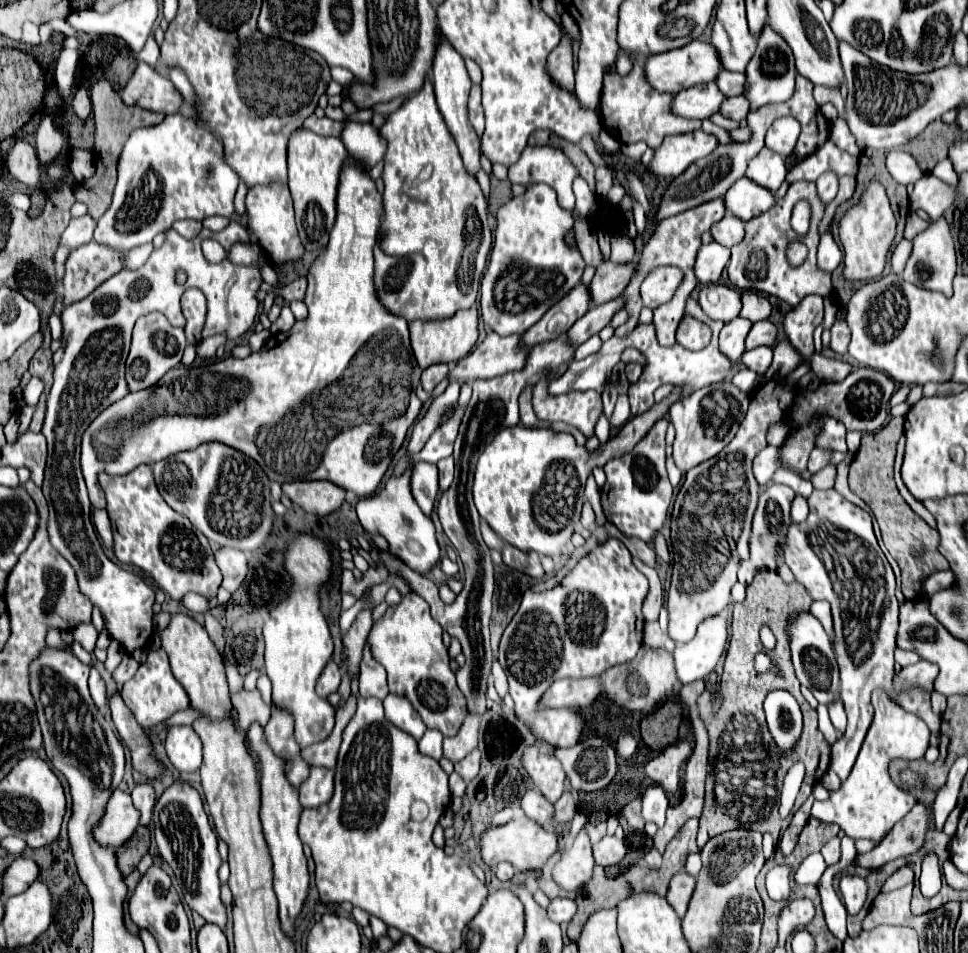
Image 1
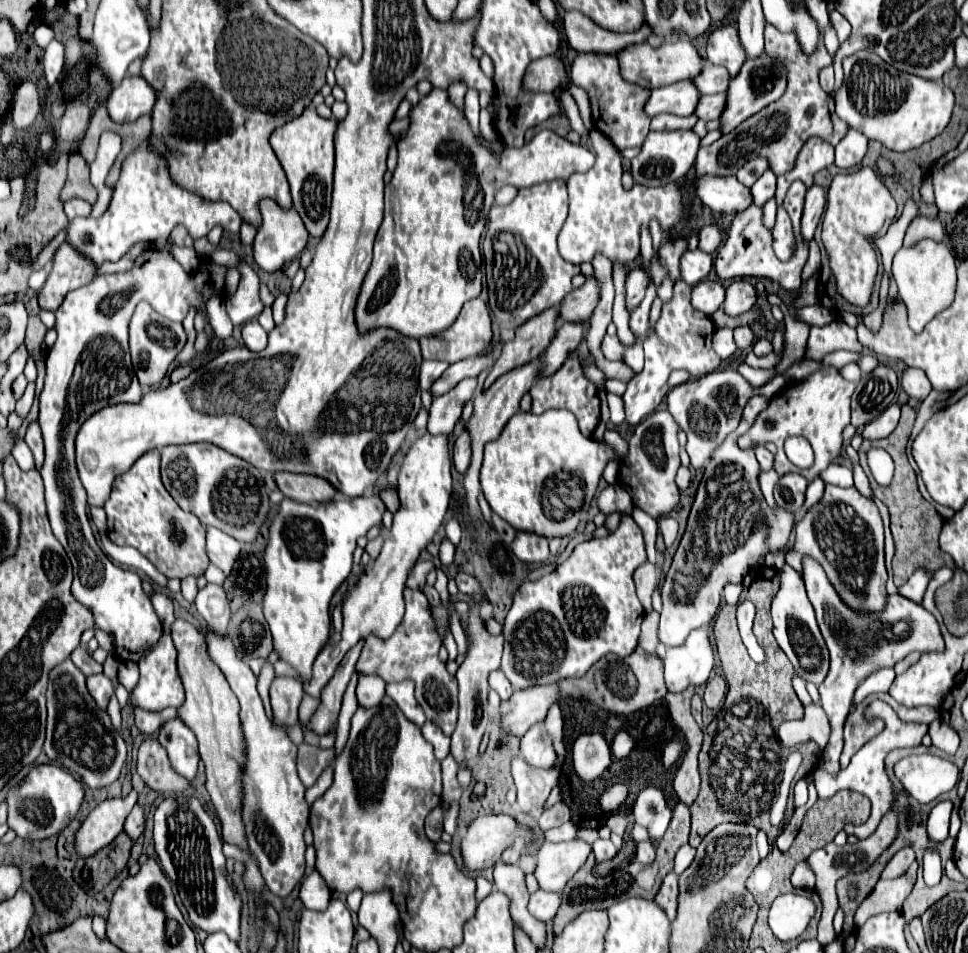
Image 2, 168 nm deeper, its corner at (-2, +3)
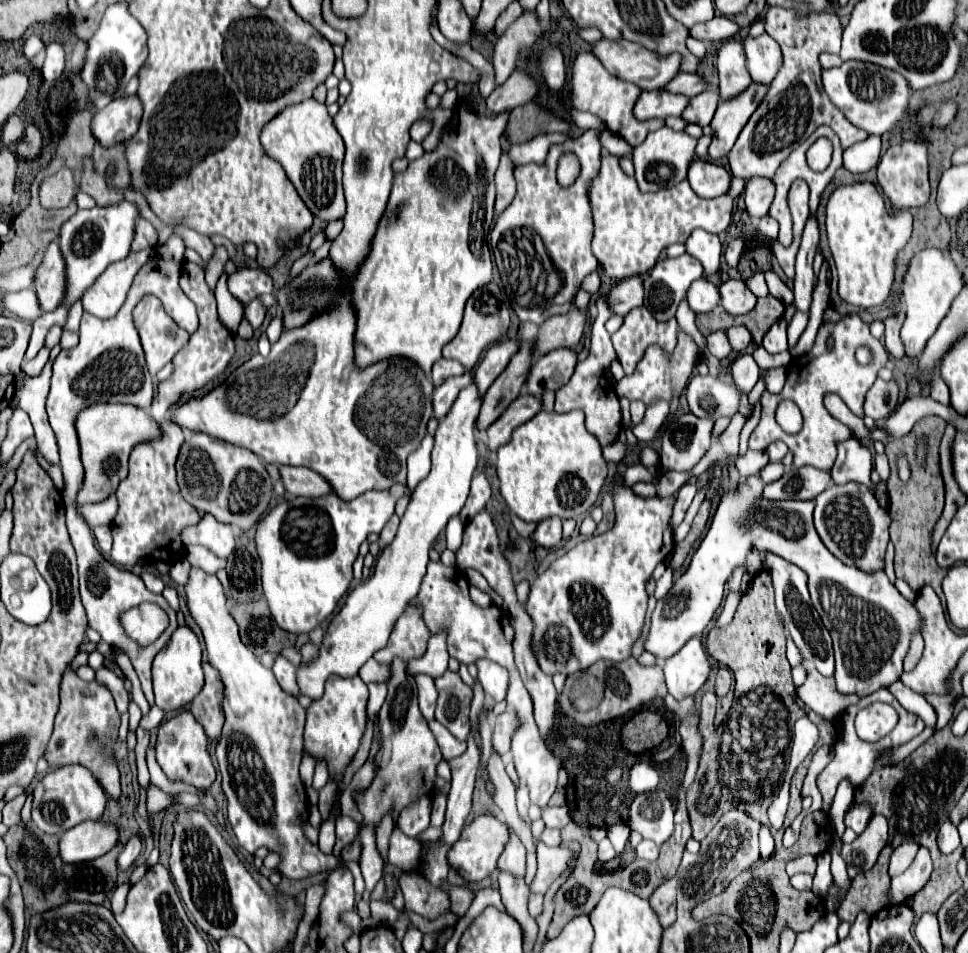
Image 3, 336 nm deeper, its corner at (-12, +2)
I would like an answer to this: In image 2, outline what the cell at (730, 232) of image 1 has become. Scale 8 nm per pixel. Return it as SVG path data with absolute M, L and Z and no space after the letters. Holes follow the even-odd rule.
M714 223L714 225L706 225L700 229L700 249L706 253L716 253L718 247L724 241L724 229Z

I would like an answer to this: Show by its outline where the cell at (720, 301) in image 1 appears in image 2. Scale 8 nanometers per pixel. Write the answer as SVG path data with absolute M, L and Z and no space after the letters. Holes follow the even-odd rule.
M706 279L698 285L694 285L694 289L692 289L694 307L706 315L712 315L714 311L722 309L724 299L726 299L726 287L718 281Z

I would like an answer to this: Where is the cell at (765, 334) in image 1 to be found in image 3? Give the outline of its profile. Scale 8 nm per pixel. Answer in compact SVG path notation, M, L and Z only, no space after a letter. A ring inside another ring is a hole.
M730 326L726 330L726 334L728 334L728 342L734 352L746 350L752 342L752 336L748 336L748 328L744 328L744 326Z

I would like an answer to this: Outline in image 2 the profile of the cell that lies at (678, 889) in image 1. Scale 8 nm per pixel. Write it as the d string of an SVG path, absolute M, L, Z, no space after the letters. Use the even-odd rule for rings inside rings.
M668 873L658 895L656 895L656 903L666 911L666 915L674 921L676 919L676 911L678 911L678 875L676 873Z

